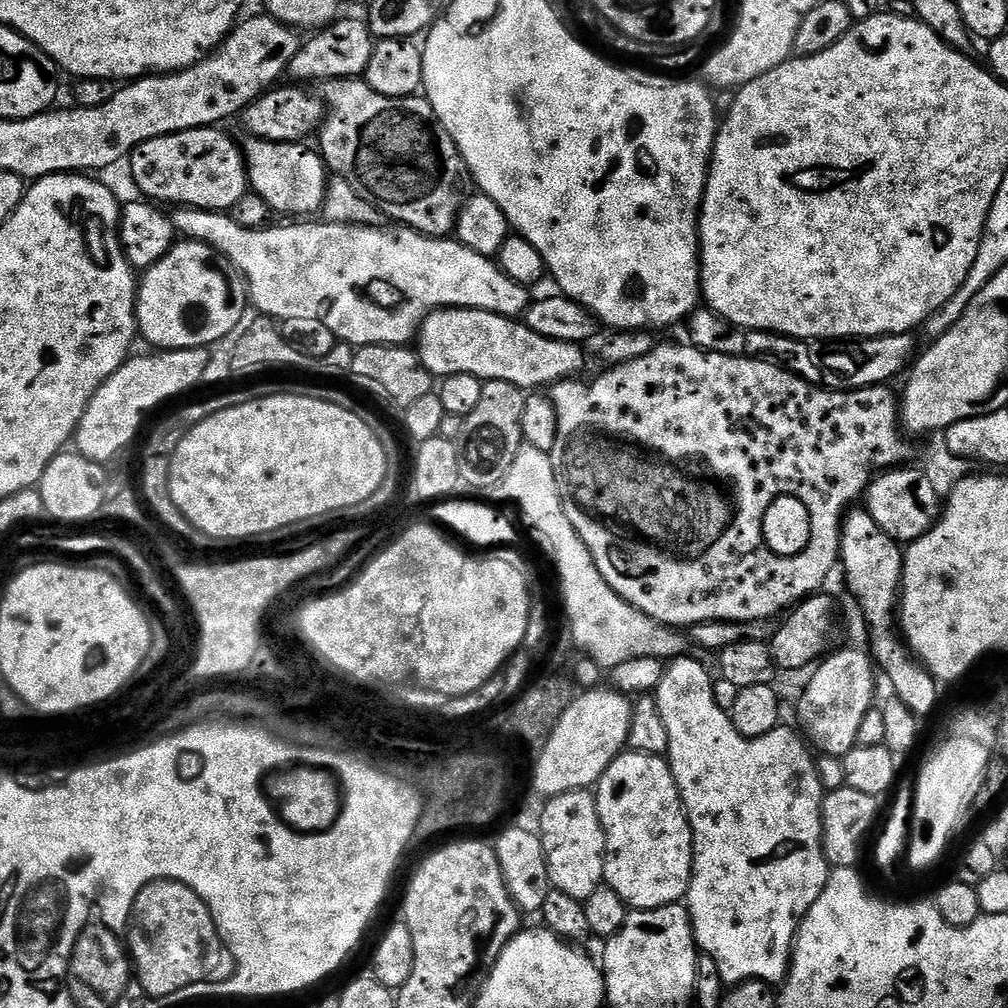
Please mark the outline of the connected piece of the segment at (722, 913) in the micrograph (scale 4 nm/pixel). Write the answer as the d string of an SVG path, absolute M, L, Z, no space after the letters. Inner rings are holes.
M685 654L669 663L664 669L664 676L660 679L660 684L654 689L654 695L658 702L658 710L662 714L662 722L666 722L666 734L668 735L668 750L666 759L672 768L674 774L674 782L680 791L680 797L684 803L684 813L688 815L688 825L692 831L692 881L688 887L688 895L686 897L686 907L688 916L692 920L692 933L696 939L696 947L701 953L710 958L714 958L714 962L718 966L718 974L720 979L724 981L725 985L735 986L744 983L745 980L761 980L764 984L769 986L780 986L788 979L788 969L792 967L792 950L796 942L796 933L798 926L804 921L805 914L810 910L810 906L814 906L814 902L818 902L818 898L822 894L822 890L828 881L828 874L830 865L828 859L824 856L824 798L825 790L822 782L818 778L818 770L816 769L817 757L814 755L813 749L806 743L805 737L801 735L795 727L784 728L785 726L778 726L774 730L770 730L770 734L762 734L758 738L746 738L742 734L738 734L738 730L734 726L731 715L722 710L722 706L718 706L718 702L714 702L714 690L712 689L714 683L714 676L707 672L702 665L696 660L691 660L691 655Z

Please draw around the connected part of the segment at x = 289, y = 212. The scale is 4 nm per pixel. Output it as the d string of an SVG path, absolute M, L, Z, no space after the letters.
M259 138L245 139L242 144L244 162L248 165L248 183L251 191L257 192L272 207L273 213L280 212L284 218L308 218L311 212L319 213L324 204L324 198L328 192L330 173L324 163L324 157L315 147L307 148L307 143L276 144L273 140L261 140Z

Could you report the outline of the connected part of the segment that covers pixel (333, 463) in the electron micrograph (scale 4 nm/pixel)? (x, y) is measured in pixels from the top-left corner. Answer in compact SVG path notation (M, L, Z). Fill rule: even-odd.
M267 396L261 400L251 400L238 406L230 406L202 422L198 426L189 428L183 436L175 441L170 452L172 465L170 466L170 498L174 498L174 506L182 510L182 514L189 522L202 534L206 534L213 542L220 540L248 540L251 536L268 536L271 532L280 532L283 528L288 528L291 524L304 524L307 520L316 520L319 516L331 517L332 513L358 506L382 486L382 482L390 475L390 465L388 455L382 446L382 442L350 410L346 410L337 404L322 402L318 398L302 398L301 396Z

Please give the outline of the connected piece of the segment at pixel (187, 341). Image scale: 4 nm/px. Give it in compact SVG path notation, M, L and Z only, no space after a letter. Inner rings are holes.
M184 240L173 244L159 262L139 277L136 327L156 350L208 348L241 327L244 307L247 309L249 304L248 285L232 261L199 240Z

